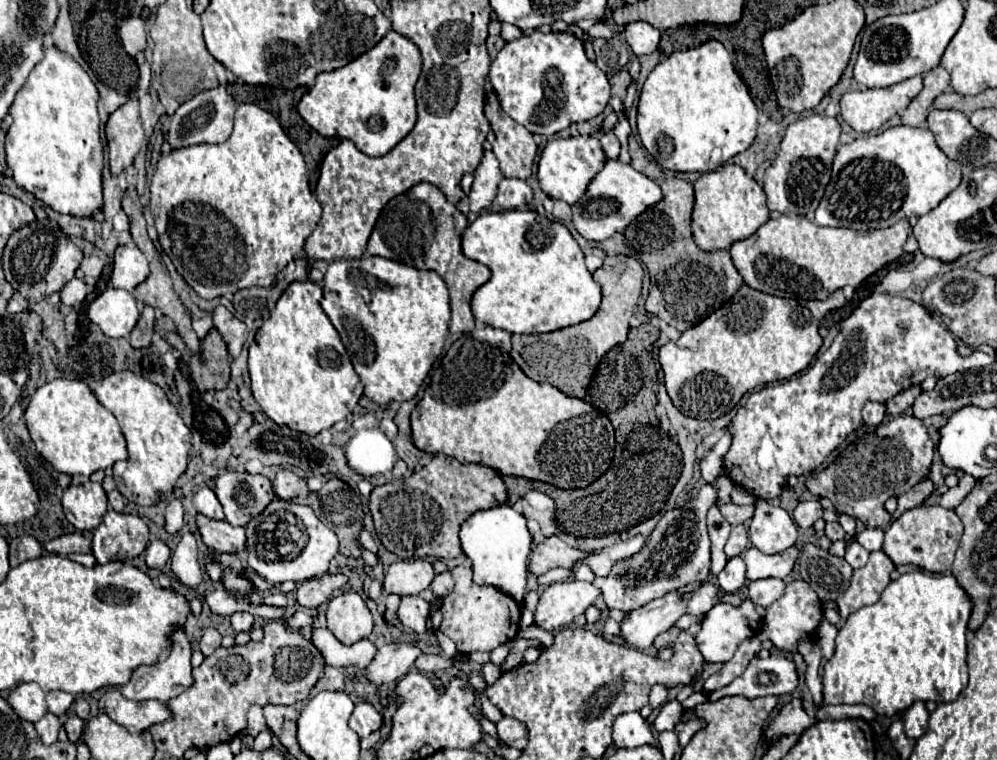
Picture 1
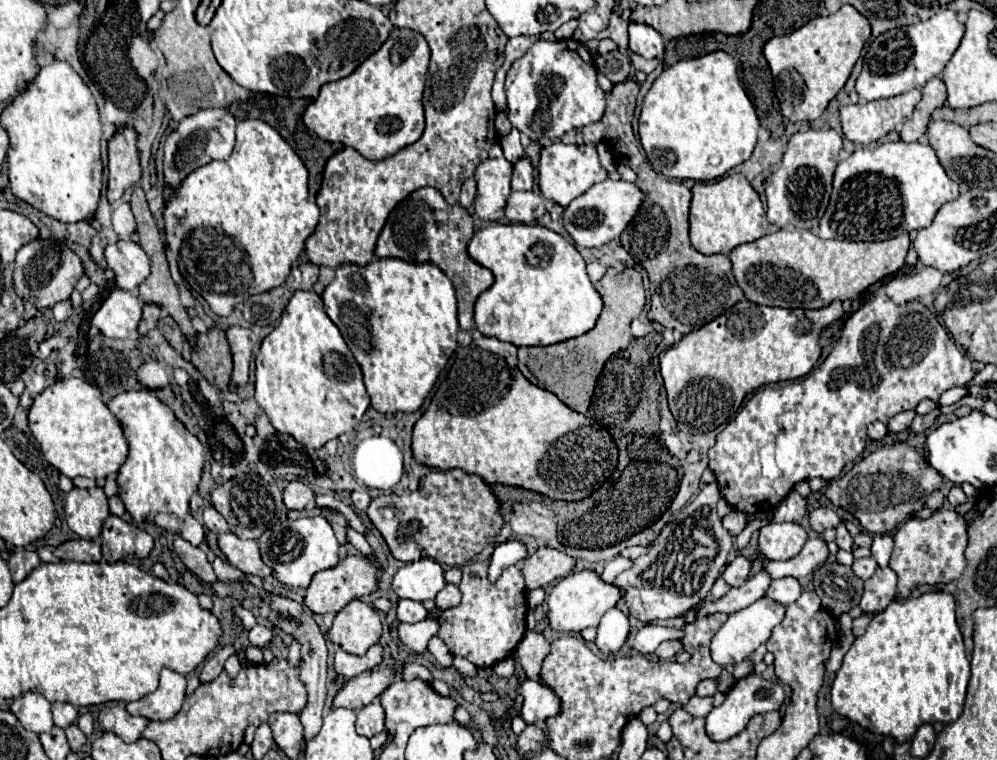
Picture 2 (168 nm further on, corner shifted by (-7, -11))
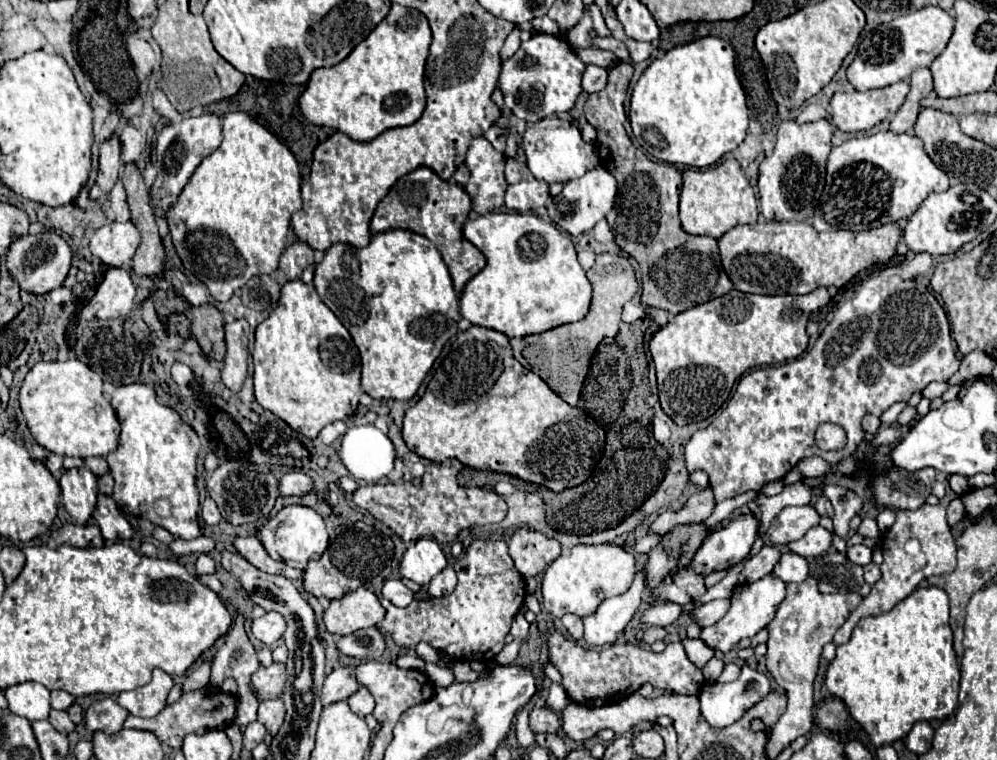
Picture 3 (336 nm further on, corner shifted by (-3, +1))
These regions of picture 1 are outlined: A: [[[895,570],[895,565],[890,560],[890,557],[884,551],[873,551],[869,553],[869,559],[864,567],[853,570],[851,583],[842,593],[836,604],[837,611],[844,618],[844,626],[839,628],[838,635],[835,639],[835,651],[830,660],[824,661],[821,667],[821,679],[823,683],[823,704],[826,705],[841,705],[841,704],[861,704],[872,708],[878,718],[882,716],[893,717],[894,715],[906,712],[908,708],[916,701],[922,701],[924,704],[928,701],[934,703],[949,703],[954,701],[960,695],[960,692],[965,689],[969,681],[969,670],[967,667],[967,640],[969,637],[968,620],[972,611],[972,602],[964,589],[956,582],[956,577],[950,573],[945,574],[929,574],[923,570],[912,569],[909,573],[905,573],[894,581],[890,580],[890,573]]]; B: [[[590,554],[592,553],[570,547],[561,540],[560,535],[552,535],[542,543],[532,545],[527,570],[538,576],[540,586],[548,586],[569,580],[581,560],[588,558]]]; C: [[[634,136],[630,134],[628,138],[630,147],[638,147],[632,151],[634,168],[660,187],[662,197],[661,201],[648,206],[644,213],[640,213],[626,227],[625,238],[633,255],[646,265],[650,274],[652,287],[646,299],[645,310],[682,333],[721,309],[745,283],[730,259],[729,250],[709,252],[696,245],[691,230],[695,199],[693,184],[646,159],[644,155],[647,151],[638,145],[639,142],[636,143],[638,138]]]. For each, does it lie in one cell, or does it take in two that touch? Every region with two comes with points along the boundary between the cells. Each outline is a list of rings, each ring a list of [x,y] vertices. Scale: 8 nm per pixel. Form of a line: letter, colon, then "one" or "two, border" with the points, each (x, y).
A: two, border (891, 582), (883, 589), (876, 602), (861, 606), (844, 619)
B: two, border (575, 568), (552, 567), (538, 576)
C: one

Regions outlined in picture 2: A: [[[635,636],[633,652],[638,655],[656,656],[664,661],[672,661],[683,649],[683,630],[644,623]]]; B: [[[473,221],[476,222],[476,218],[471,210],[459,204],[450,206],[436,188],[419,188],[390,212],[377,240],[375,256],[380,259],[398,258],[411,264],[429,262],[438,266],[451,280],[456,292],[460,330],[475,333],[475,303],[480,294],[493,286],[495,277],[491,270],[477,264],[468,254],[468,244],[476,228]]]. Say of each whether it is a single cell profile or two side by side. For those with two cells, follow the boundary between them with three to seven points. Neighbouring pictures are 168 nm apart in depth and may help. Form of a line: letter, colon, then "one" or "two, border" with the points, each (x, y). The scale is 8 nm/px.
A: two, border (680, 641), (678, 639), (663, 641), (654, 650), (654, 654)
B: one

